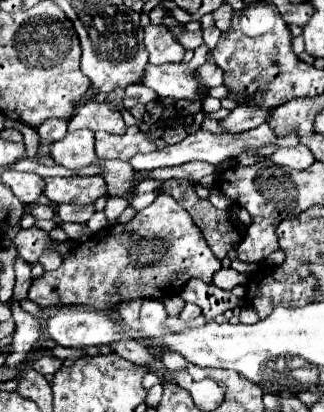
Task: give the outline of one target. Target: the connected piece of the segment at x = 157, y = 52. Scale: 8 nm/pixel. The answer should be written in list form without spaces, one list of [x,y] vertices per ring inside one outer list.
[[[163,24],[145,26],[143,44],[149,54],[149,62],[155,66],[165,62],[181,62],[185,54],[185,48],[173,38],[173,34]]]

